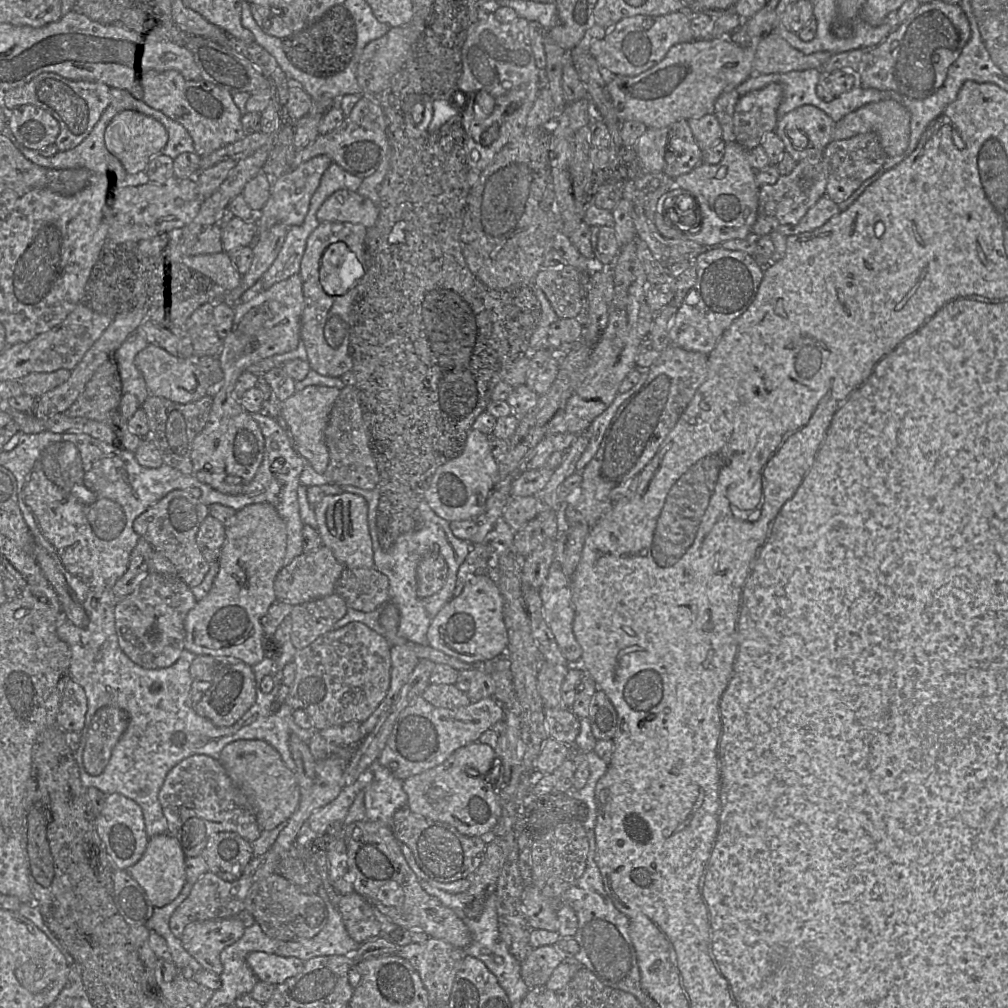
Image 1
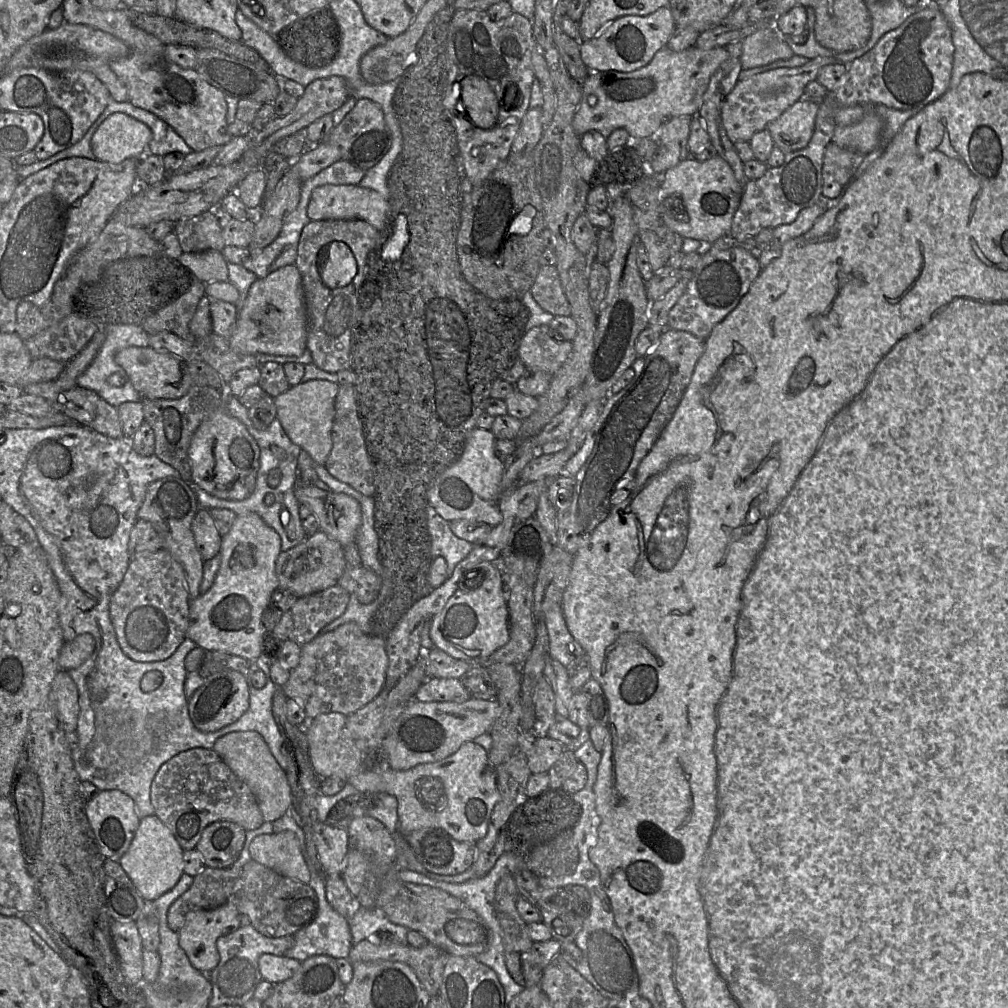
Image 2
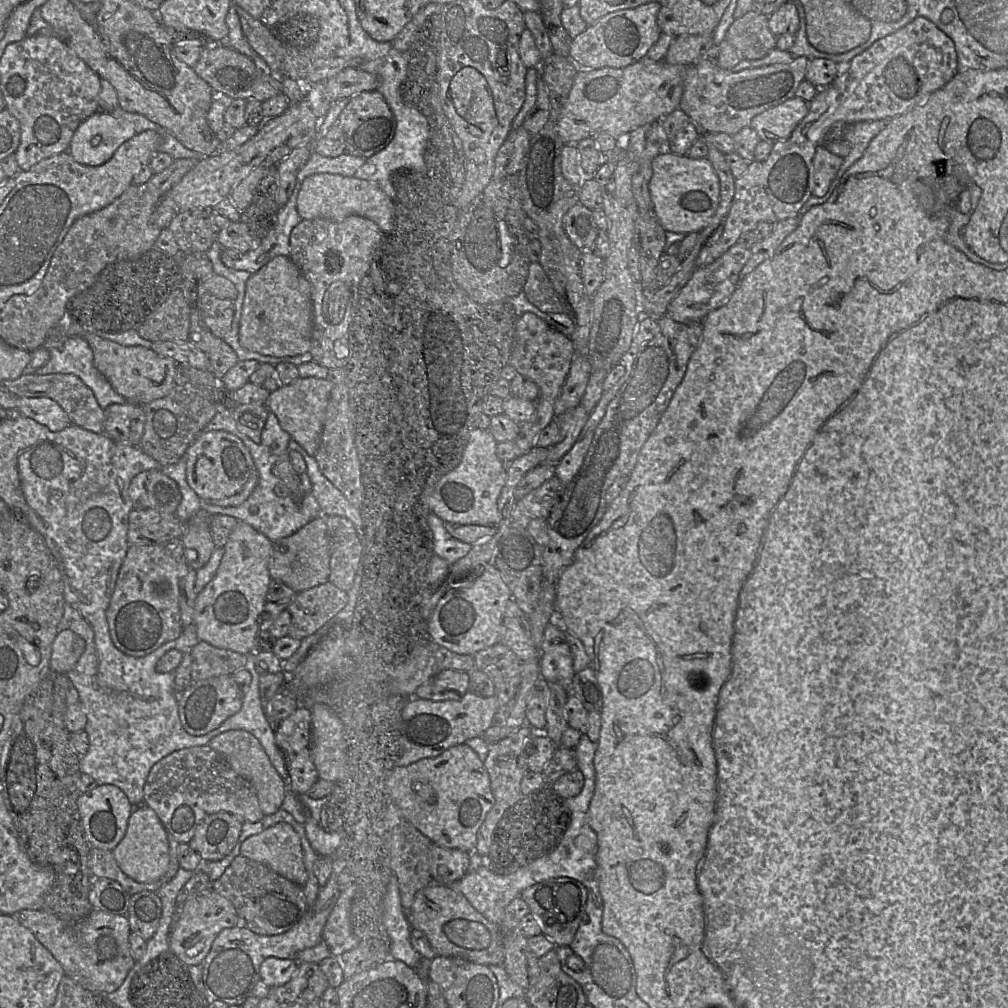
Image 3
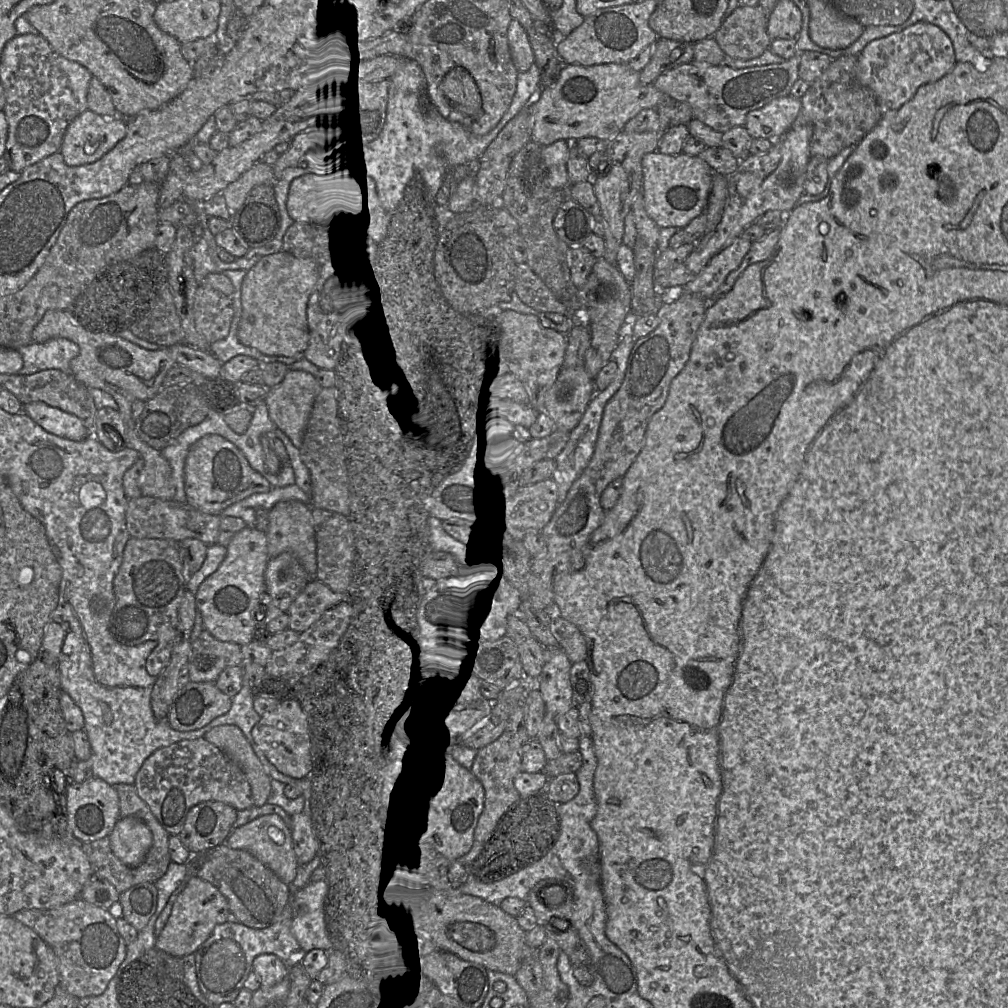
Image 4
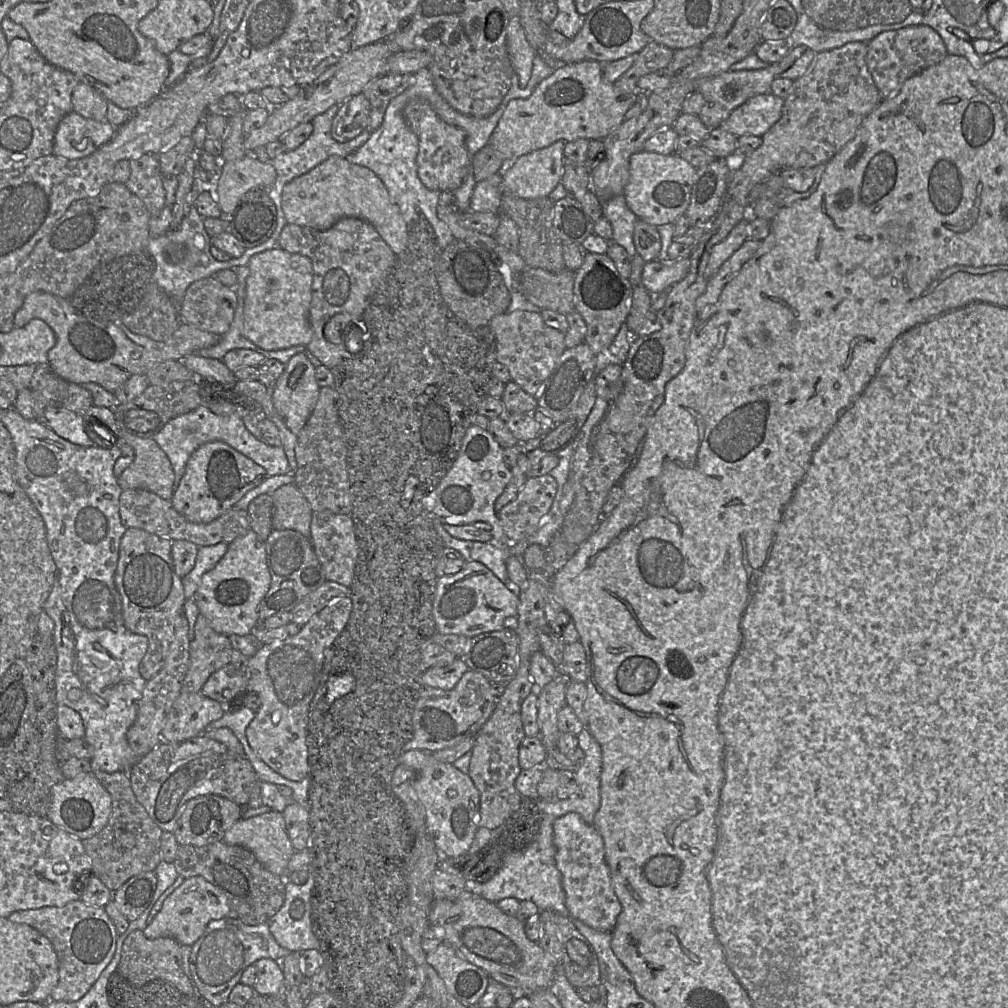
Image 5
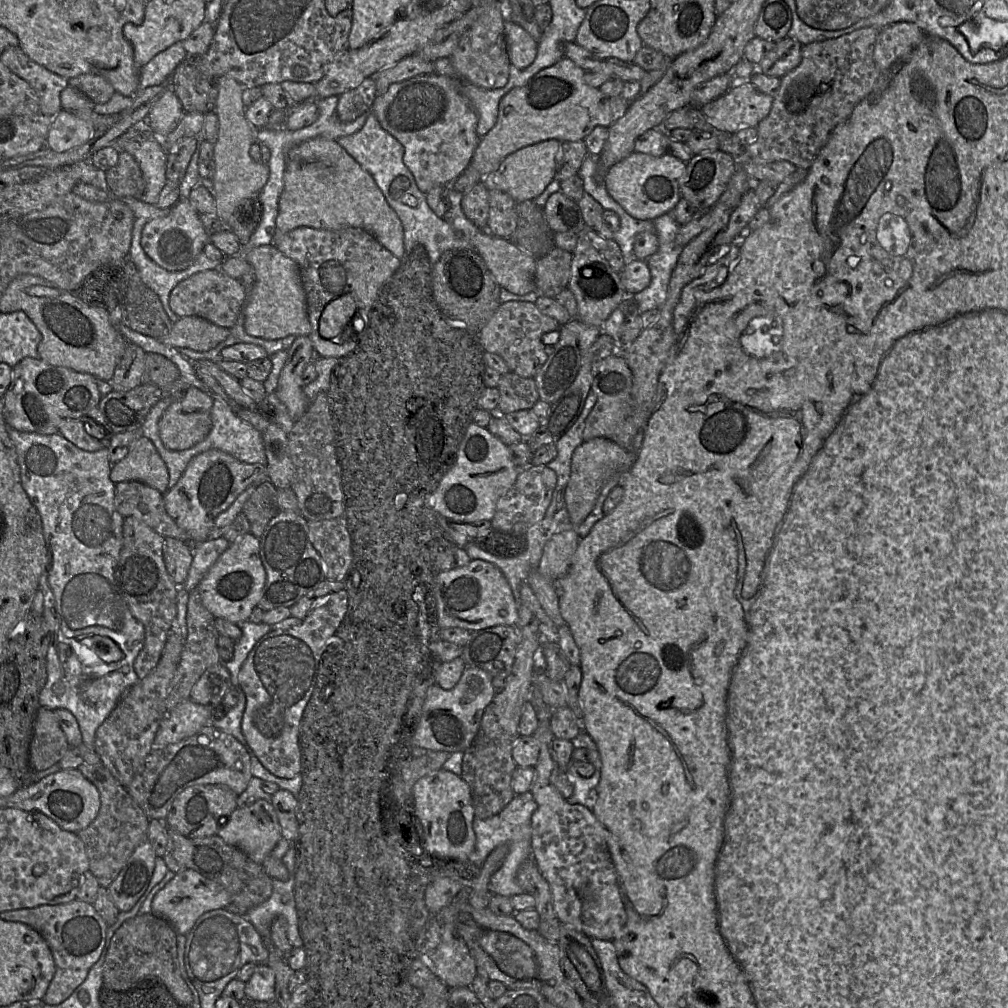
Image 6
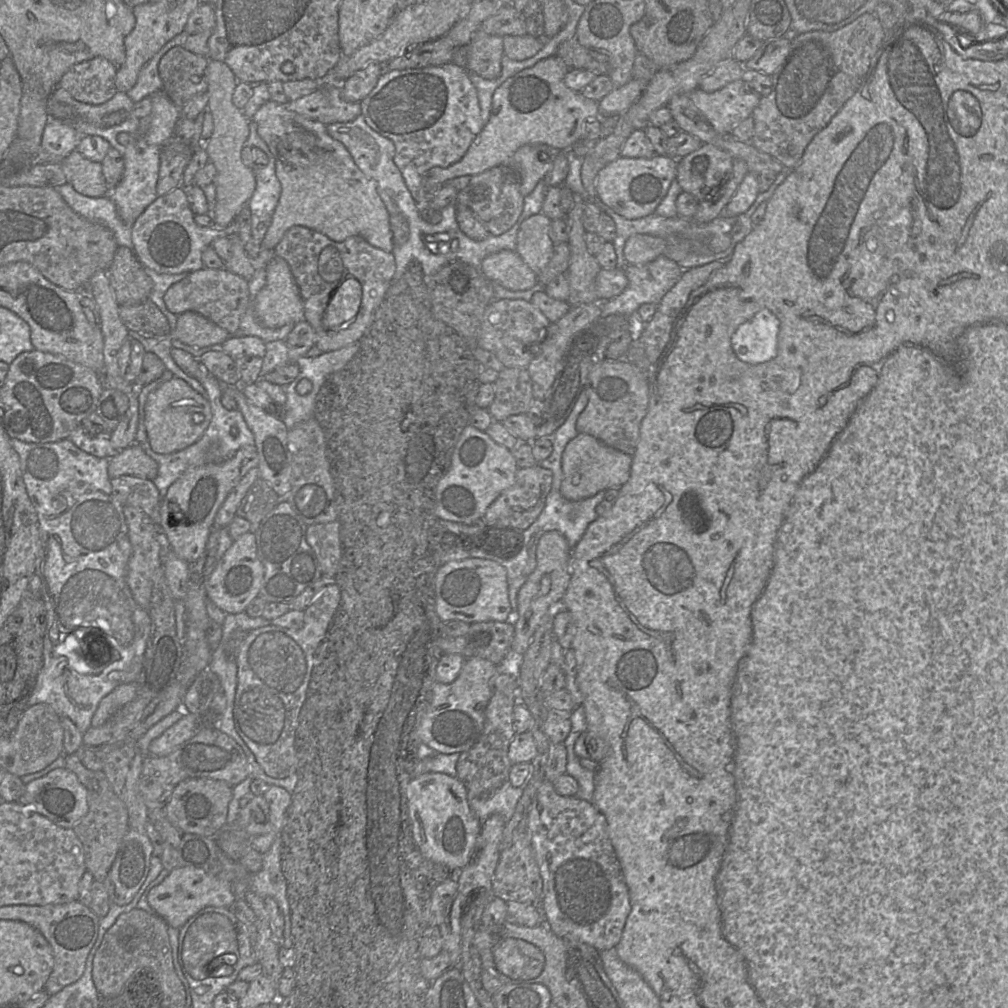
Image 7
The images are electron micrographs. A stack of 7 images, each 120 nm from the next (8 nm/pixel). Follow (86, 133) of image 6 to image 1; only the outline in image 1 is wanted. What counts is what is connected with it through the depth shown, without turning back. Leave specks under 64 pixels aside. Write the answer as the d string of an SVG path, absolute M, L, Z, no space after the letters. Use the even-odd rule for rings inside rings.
M124 111L117 114L105 131L107 150L120 159L130 170L143 174L150 159L161 153L168 141L165 127L148 114Z

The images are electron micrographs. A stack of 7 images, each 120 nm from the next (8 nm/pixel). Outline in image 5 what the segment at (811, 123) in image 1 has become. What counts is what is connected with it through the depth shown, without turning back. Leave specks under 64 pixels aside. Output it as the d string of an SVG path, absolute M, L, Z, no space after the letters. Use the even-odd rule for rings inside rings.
M773 93L760 94L734 109L720 127L737 137L762 137L781 117L784 100Z

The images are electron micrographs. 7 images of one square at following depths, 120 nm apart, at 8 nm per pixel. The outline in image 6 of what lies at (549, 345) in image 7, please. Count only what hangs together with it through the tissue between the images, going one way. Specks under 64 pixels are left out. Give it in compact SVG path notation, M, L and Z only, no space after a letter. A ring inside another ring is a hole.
M571 318L568 323L561 325L558 343L534 377L540 401L552 405L571 393L571 386L578 375L583 359L599 335L598 327L586 325L578 318Z

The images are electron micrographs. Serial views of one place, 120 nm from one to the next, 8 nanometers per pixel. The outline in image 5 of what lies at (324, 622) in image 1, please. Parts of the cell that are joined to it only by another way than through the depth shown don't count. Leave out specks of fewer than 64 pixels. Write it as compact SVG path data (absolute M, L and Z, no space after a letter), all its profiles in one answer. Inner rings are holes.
M325 581L294 607L290 612L291 622L302 627L315 613L322 610L333 599L338 599L339 597L351 598L350 588L336 582Z

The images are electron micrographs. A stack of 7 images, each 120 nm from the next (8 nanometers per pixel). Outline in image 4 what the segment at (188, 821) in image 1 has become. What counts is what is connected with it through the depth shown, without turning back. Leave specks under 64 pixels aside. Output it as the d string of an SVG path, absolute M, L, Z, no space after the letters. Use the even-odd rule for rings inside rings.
M203 737L182 740L154 751L139 769L134 785L138 795L147 803L159 823L171 834L182 831L189 810L196 804L217 800L235 807L238 811L253 807L251 786L245 773L220 748Z

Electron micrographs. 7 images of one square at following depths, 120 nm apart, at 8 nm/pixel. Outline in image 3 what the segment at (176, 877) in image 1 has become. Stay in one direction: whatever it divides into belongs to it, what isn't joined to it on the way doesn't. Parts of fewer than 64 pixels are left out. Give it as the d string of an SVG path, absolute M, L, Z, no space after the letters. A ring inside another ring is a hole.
M146 804L135 806L127 831L113 854L121 870L138 882L155 882L165 875L170 864L169 832L152 808Z

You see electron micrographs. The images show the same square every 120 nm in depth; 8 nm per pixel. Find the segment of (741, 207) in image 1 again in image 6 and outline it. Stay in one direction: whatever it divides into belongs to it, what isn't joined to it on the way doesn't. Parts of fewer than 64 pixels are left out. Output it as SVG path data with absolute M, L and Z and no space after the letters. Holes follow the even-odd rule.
M633 152L611 166L604 177L609 195L633 218L653 220L673 210L681 198L679 180L686 170L686 162L669 155L652 156Z

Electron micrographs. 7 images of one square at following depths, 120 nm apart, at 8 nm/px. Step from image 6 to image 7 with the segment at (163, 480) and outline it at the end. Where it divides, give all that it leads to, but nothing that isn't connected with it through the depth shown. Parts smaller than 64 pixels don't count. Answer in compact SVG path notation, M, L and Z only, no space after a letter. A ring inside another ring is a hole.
M135 441L115 452L109 459L107 471L110 479L129 475L153 481L158 474L158 464Z

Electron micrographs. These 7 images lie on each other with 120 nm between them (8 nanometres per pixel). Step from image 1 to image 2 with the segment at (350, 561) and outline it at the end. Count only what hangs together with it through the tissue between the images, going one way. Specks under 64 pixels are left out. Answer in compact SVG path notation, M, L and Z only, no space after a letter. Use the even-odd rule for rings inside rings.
M297 486L295 497L314 513L319 530L339 542L342 547L356 542L361 524L361 508L354 498L308 486Z

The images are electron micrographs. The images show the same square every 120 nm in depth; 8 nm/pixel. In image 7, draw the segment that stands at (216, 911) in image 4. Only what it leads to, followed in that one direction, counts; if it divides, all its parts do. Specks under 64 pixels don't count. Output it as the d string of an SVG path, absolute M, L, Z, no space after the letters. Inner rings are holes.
M193 867L171 870L160 884L147 891L147 897L156 914L173 928L181 928L205 907L229 907L236 899L231 882Z

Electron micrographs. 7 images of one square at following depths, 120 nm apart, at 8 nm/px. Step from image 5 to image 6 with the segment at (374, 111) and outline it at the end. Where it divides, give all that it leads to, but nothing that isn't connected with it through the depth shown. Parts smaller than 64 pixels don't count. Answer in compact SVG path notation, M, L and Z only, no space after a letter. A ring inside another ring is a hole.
M414 53L393 66L375 73L372 77L376 85L376 96L385 93L393 83L402 82L422 74L434 73L433 62L426 60L418 53Z

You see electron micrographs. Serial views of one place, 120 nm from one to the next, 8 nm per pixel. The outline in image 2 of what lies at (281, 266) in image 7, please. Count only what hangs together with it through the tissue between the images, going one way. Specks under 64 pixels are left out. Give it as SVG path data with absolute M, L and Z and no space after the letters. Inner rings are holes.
M294 264L286 265L258 278L250 287L236 327L228 339L230 348L239 354L301 356L306 350L307 314L302 277Z

